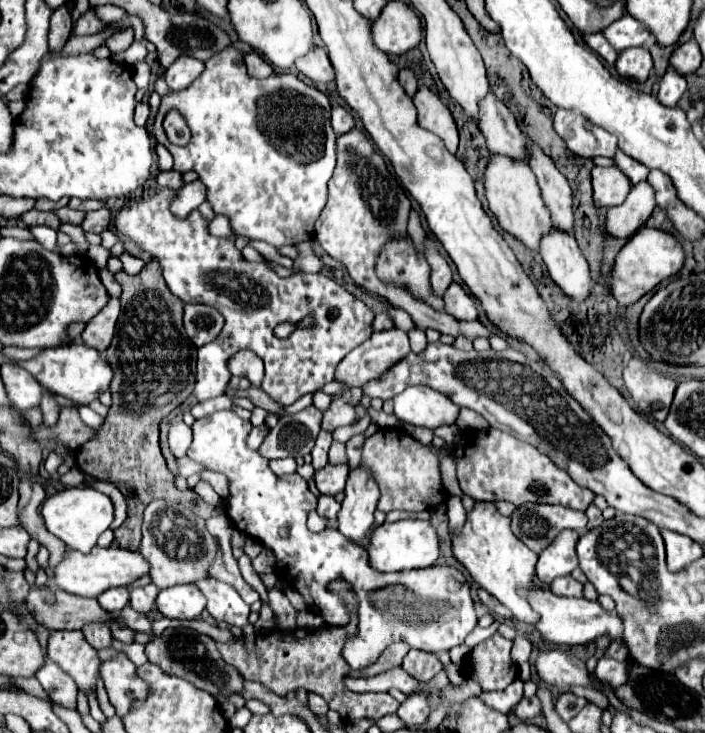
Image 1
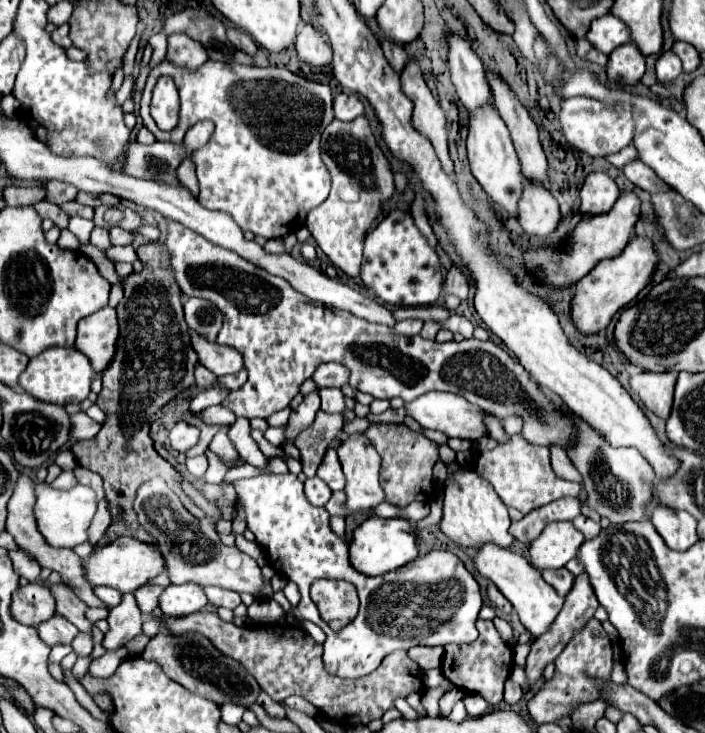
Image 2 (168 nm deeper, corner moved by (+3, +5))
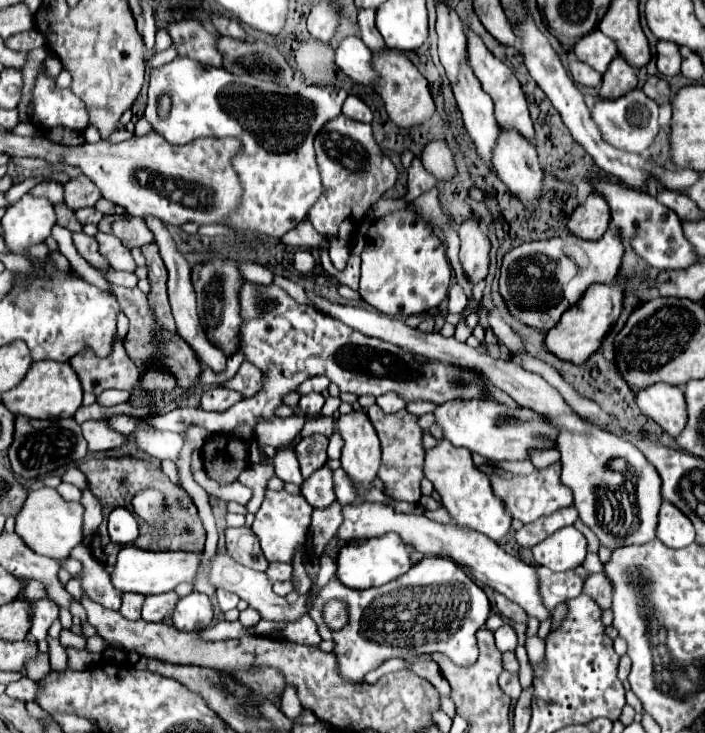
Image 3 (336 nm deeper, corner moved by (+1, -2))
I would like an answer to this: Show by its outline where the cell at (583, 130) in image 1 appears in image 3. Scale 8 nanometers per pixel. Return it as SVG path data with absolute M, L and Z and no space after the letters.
M634 89L614 101L596 101L596 105L590 109L590 115L592 115L592 121L600 127L602 139L612 147L628 153L644 153L652 145L660 129L658 105L652 99L648 99L642 93L642 89Z

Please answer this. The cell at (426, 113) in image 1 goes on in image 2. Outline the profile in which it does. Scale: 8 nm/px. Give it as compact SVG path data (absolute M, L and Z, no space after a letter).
M408 62L404 66L404 72L400 74L400 82L402 82L404 96L408 96L414 104L412 126L432 142L444 168L452 166L452 160L448 156L448 144L446 144L446 138L448 138L446 118L438 100L432 96L430 88L426 86L422 78L422 70L414 62Z

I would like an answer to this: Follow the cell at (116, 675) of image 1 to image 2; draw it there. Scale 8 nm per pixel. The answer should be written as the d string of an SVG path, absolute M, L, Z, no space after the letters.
M124 594L122 602L108 614L110 630L104 634L104 648L118 650L128 640L142 632L142 612L136 606L134 594Z

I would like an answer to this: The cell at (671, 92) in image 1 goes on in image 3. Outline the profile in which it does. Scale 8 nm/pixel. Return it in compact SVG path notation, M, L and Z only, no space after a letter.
M658 41L656 53L658 53L656 65L658 65L658 73L662 77L674 77L674 75L680 73L680 53L678 53L676 43Z

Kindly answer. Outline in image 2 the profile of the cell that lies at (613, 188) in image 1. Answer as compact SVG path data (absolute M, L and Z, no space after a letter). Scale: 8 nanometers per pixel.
M592 172L580 190L580 212L582 214L604 214L618 200L620 192L616 182L606 172Z

